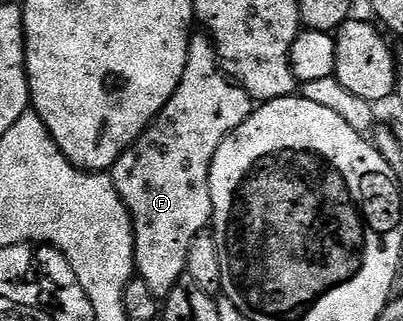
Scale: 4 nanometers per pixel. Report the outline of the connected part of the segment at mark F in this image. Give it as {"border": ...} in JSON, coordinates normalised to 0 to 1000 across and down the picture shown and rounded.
{"border":[[[479,109],[467,131],[467,178],[462,181],[462,218],[452,218],[452,243],[442,255],[442,280],[432,280],[432,293],[422,305],[422,318],[412,318],[412,330],[402,330],[402,343],[382,371],[377,386],[347,427],[330,442],[308,477],[288,495],[285,511],[273,526],[273,545],[283,579],[293,592],[293,604],[303,617],[303,629],[318,645],[318,660],[328,673],[328,695],[337,717],[337,841],[345,869],[362,879],[362,891],[372,891],[372,903],[382,903],[390,916],[414,916],[434,885],[449,882],[452,863],[467,841],[467,794],[471,791],[471,754],[481,754],[481,741],[491,741],[499,723],[509,720],[526,695],[526,620],[521,617],[521,530],[531,505],[531,480],[541,480],[541,455],[551,455],[551,442],[568,424],[591,393],[600,393],[600,380],[610,380],[610,368],[625,358],[630,346],[630,315],[618,299],[608,274],[598,274],[593,262],[578,255],[568,240],[558,237],[556,215],[546,209],[546,181],[536,168],[536,143],[526,134],[514,109]]]}

